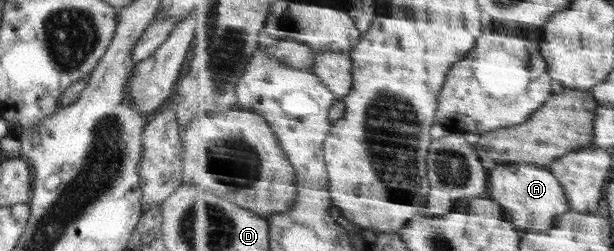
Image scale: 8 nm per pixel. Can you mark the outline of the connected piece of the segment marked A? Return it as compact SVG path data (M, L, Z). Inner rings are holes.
M509 163L491 169L490 198L502 203L506 216L515 225L526 230L553 229L559 218L573 210L562 181L551 167L534 163Z

